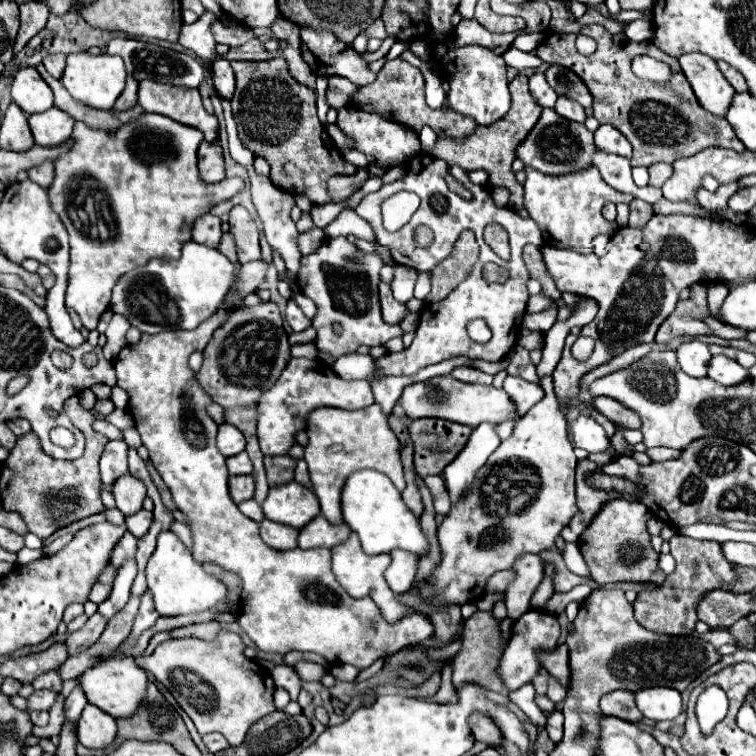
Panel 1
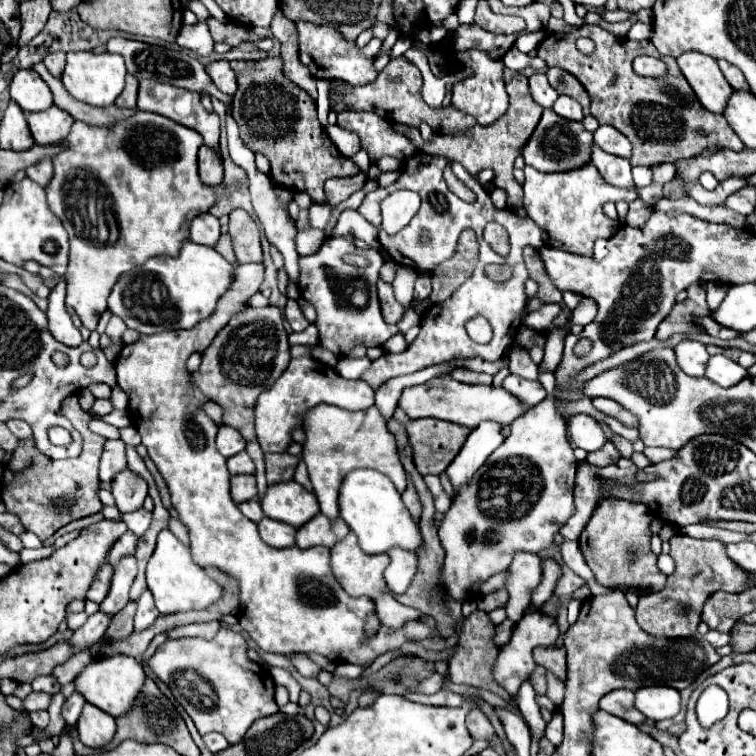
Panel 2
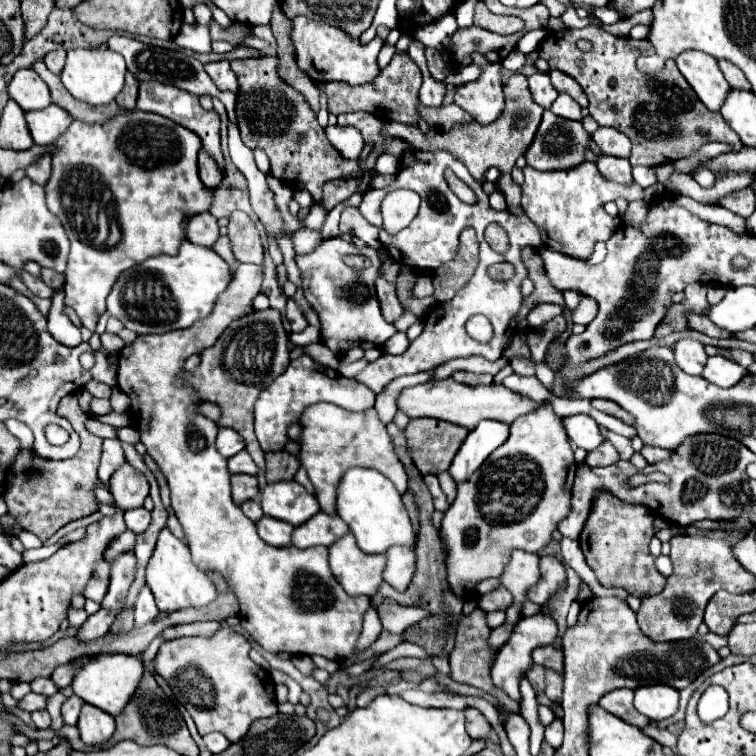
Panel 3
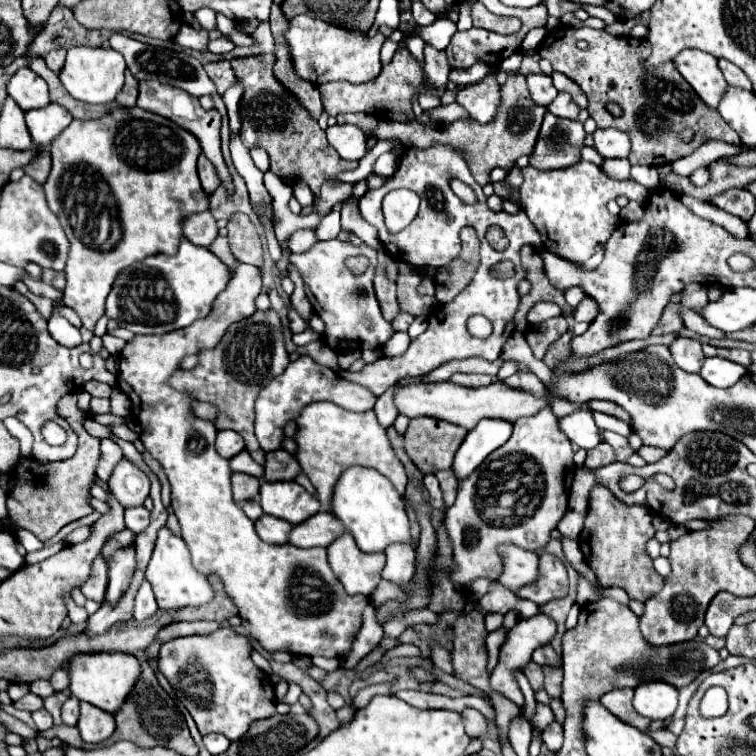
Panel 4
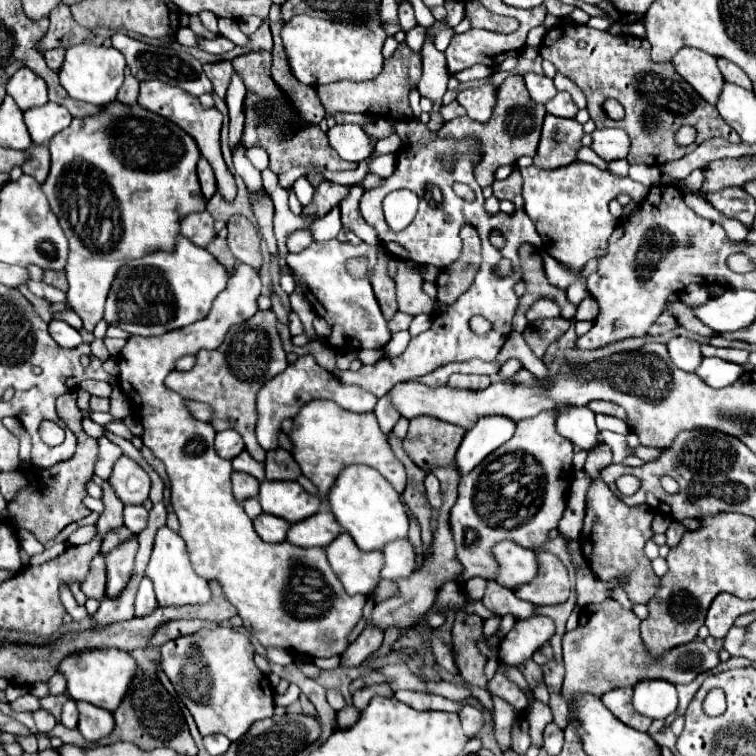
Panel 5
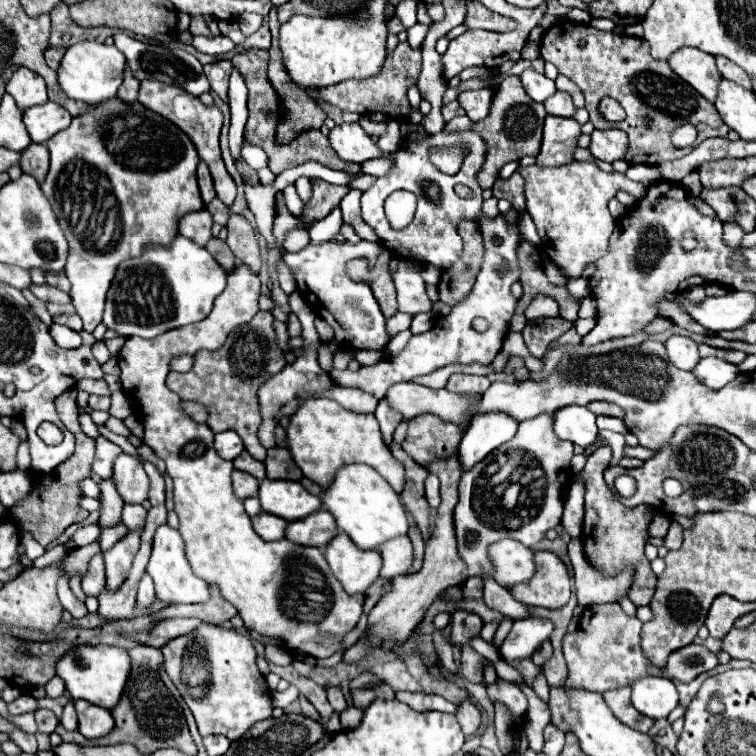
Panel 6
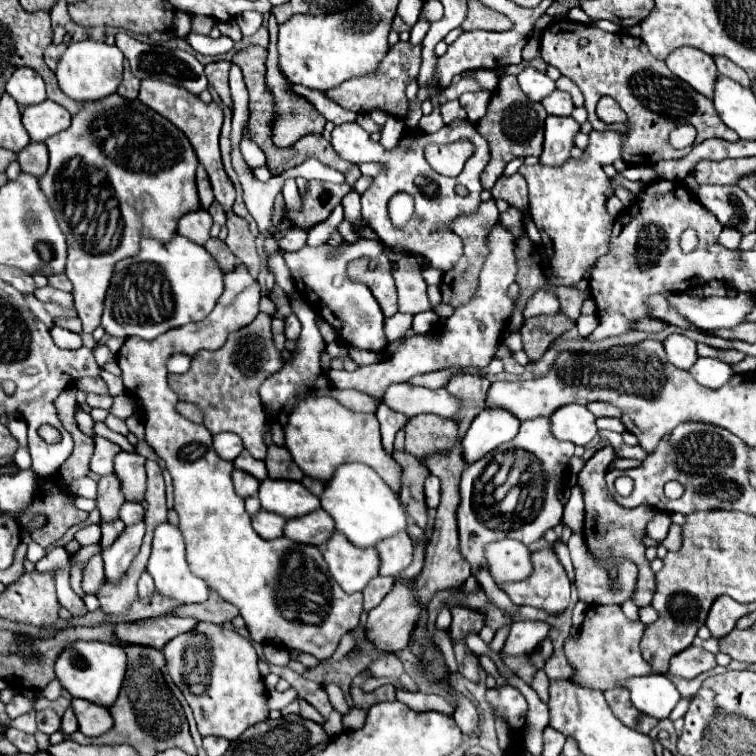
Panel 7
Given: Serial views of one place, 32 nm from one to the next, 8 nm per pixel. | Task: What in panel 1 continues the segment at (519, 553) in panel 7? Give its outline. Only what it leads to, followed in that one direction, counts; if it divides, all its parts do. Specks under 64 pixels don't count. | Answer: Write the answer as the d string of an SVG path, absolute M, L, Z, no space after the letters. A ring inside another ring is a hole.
M528 554L522 560L516 560L514 572L516 578L506 590L506 608L510 620L516 620L530 610L532 592L536 592L538 584L544 580L544 562L536 554Z

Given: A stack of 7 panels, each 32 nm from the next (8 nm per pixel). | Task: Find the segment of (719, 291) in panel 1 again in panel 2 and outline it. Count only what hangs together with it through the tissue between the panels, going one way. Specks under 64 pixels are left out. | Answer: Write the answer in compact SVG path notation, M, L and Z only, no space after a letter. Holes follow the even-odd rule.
M708 282L708 284L706 284L706 290L708 290L708 306L710 306L710 310L714 312L714 310L722 304L722 296L726 296L728 286Z

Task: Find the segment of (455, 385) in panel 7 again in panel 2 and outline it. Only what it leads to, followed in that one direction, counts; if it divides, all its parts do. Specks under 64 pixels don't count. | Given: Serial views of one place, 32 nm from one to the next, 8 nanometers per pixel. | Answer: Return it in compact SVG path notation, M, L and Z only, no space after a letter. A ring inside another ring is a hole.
M456 368L456 370L452 370L452 376L458 382L466 382L466 384L492 384L490 374L474 372L474 370L468 370L468 368Z

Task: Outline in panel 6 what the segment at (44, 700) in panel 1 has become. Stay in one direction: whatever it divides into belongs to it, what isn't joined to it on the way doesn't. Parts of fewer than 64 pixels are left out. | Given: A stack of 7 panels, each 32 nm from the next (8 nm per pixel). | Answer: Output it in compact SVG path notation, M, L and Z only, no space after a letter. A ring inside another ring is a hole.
M24 694L24 696L16 698L14 702L10 702L8 704L8 710L10 710L12 716L14 714L24 714L24 712L34 712L34 710L38 710L38 700L34 696Z

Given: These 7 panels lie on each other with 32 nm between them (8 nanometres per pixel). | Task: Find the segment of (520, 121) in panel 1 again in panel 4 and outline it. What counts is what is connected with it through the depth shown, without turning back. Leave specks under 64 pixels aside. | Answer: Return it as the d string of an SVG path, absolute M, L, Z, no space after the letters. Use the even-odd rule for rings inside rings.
M510 74L508 80L502 84L502 104L500 104L500 112L496 114L496 120L488 122L488 124L478 124L478 122L470 122L470 120L458 120L454 124L450 124L448 128L436 130L430 126L422 126L420 122L390 122L390 120L380 120L380 126L376 130L378 138L398 138L404 146L414 146L414 148L428 148L428 146L436 146L436 144L444 144L444 146L452 146L454 150L458 150L472 176L476 178L478 184L488 184L488 172L492 168L504 168L506 172L510 172L510 168L516 164L516 160L520 156L528 156L532 152L532 144L536 142L540 124L542 124L542 116L544 116L546 108L534 104L534 100L530 98L528 86L526 86L526 76L522 74Z

